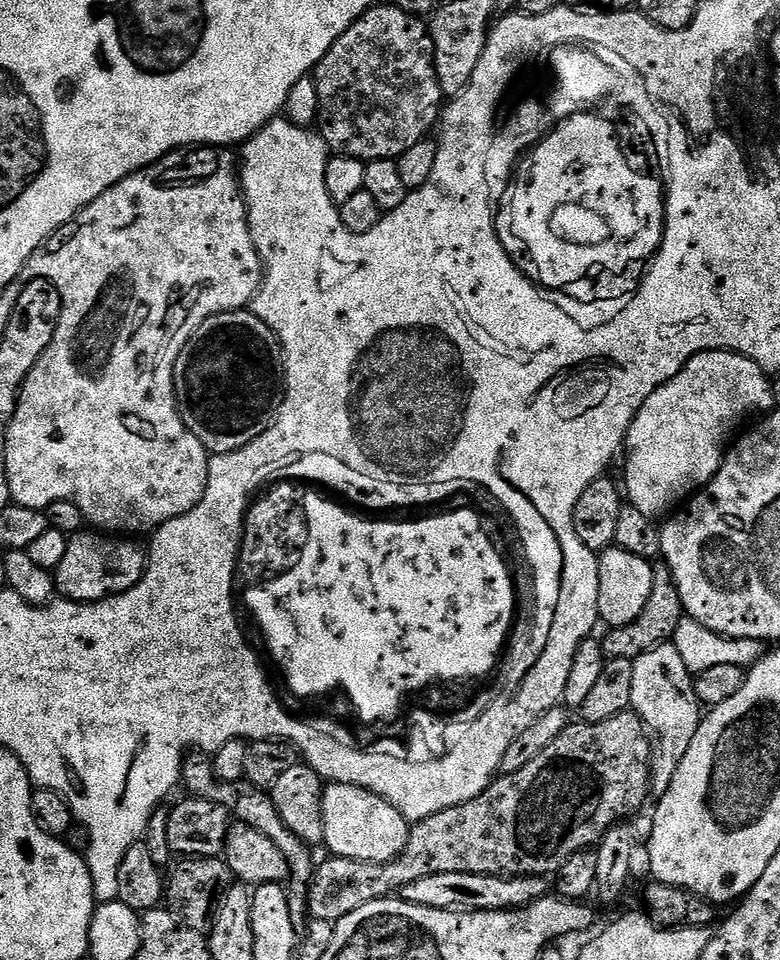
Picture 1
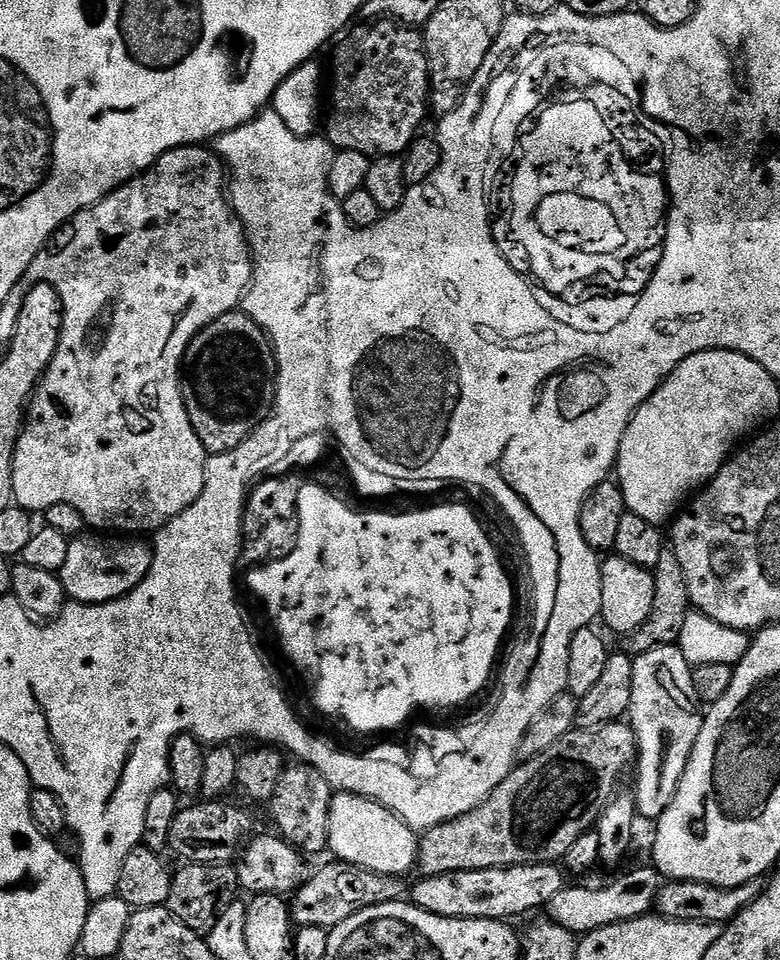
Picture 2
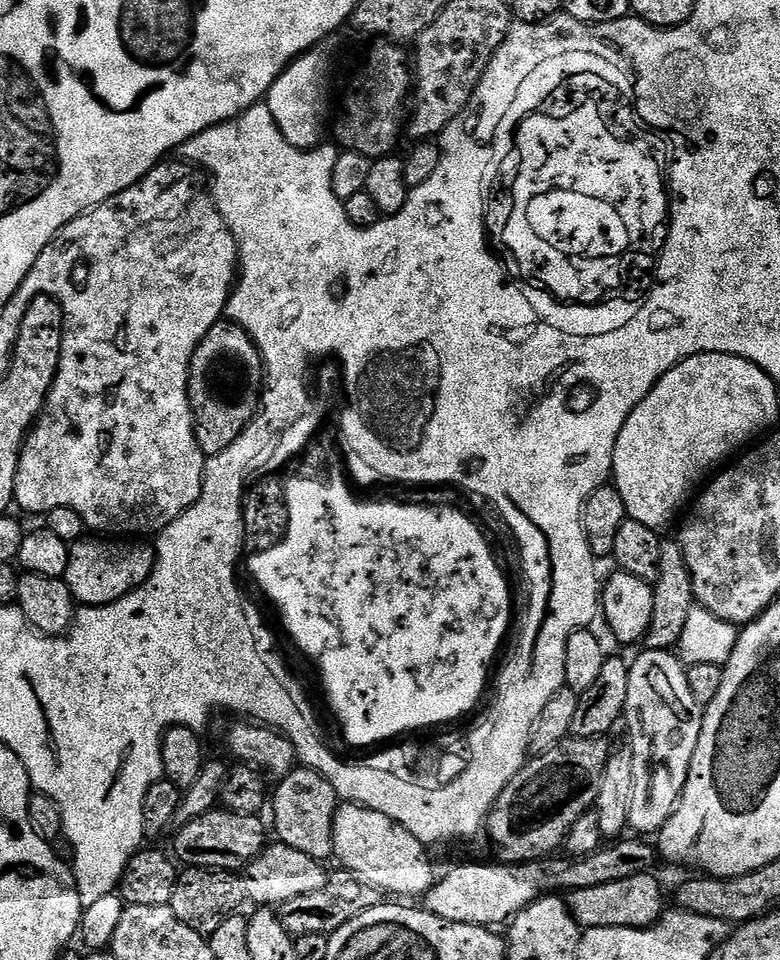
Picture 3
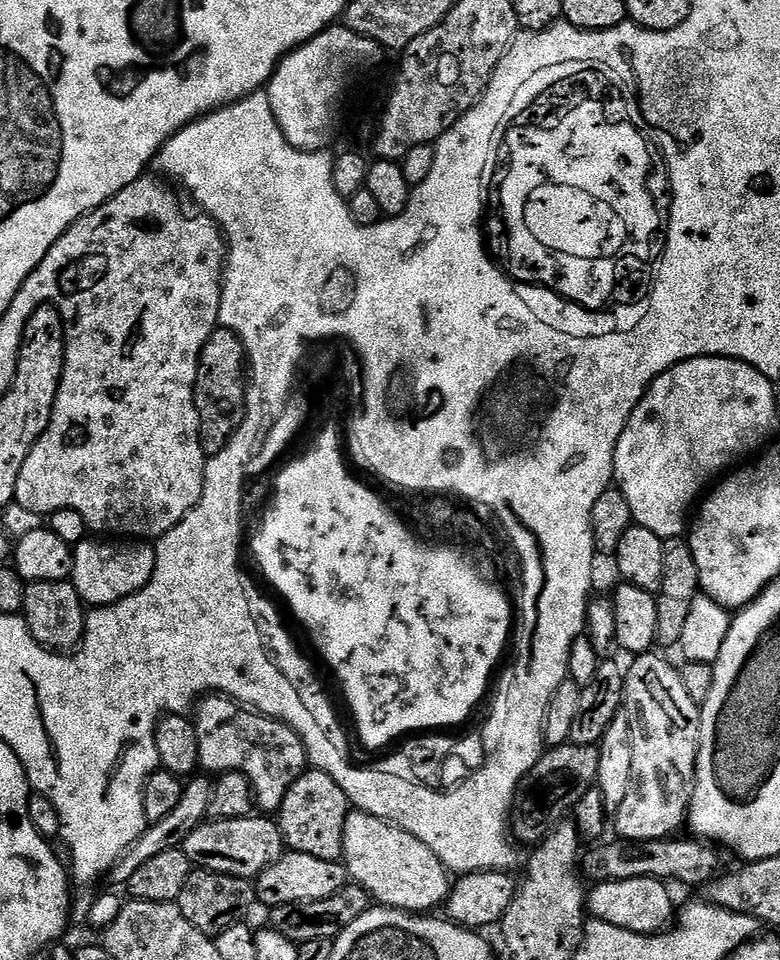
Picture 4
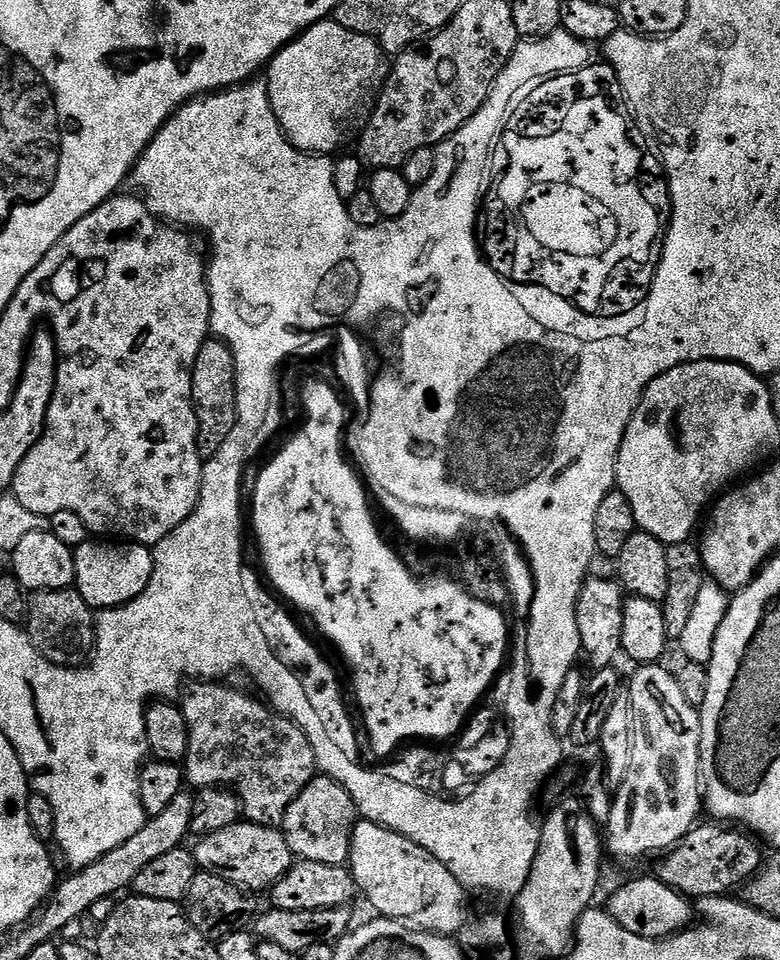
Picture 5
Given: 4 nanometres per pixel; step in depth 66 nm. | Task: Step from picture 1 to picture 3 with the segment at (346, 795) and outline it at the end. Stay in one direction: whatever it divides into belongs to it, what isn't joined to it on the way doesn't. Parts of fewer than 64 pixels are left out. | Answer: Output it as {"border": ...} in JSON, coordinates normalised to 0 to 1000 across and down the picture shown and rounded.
{"border":[[[437,836],[431,844],[431,851],[428,852],[428,889],[432,893],[436,892],[436,896],[442,905],[450,908],[451,911],[462,914],[468,921],[477,922],[478,925],[487,926],[488,930],[497,931],[497,928],[503,928],[508,935],[518,935],[513,933],[533,933],[533,935],[542,934],[545,929],[554,926],[555,921],[559,920],[562,913],[560,909],[554,909],[554,896],[549,893],[550,884],[536,873],[531,873],[531,869],[526,869],[526,865],[521,865],[515,859],[506,858],[500,852],[495,852],[495,848],[485,848],[485,844],[474,844],[473,842],[465,842],[462,838],[444,838]]]}

